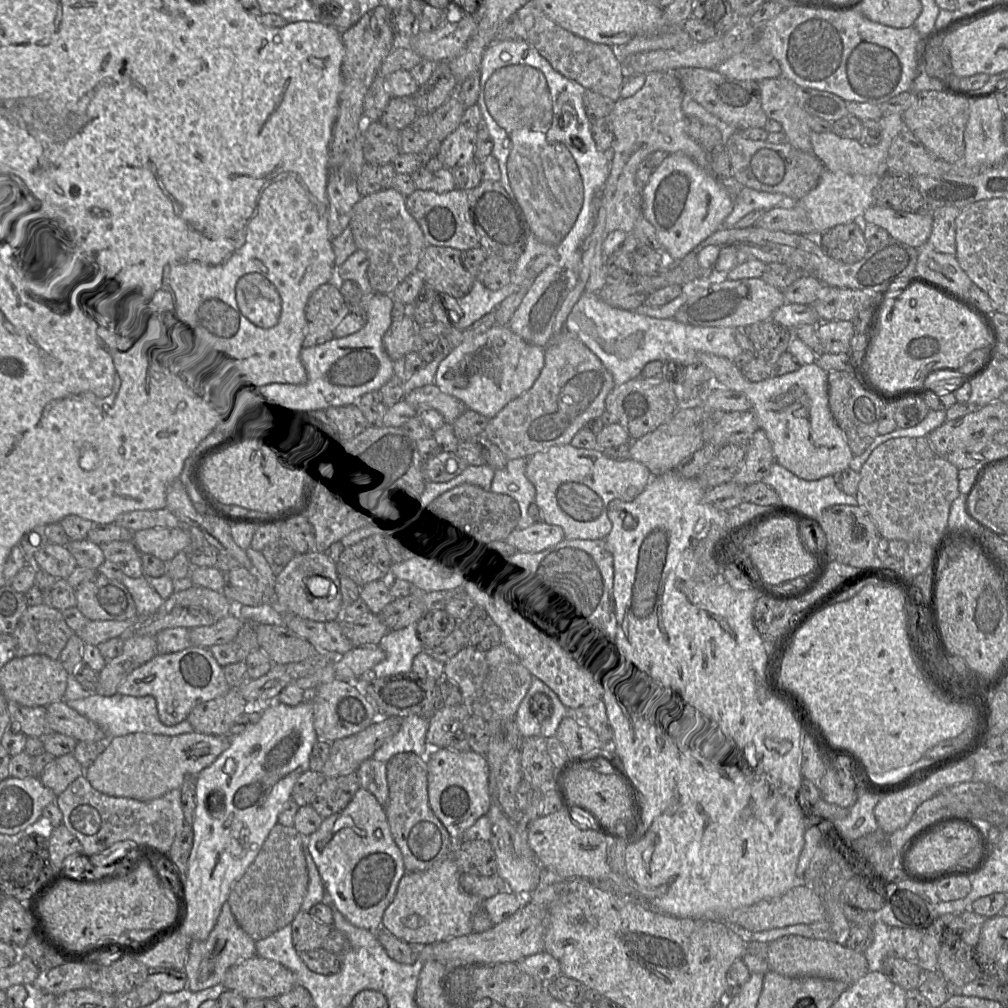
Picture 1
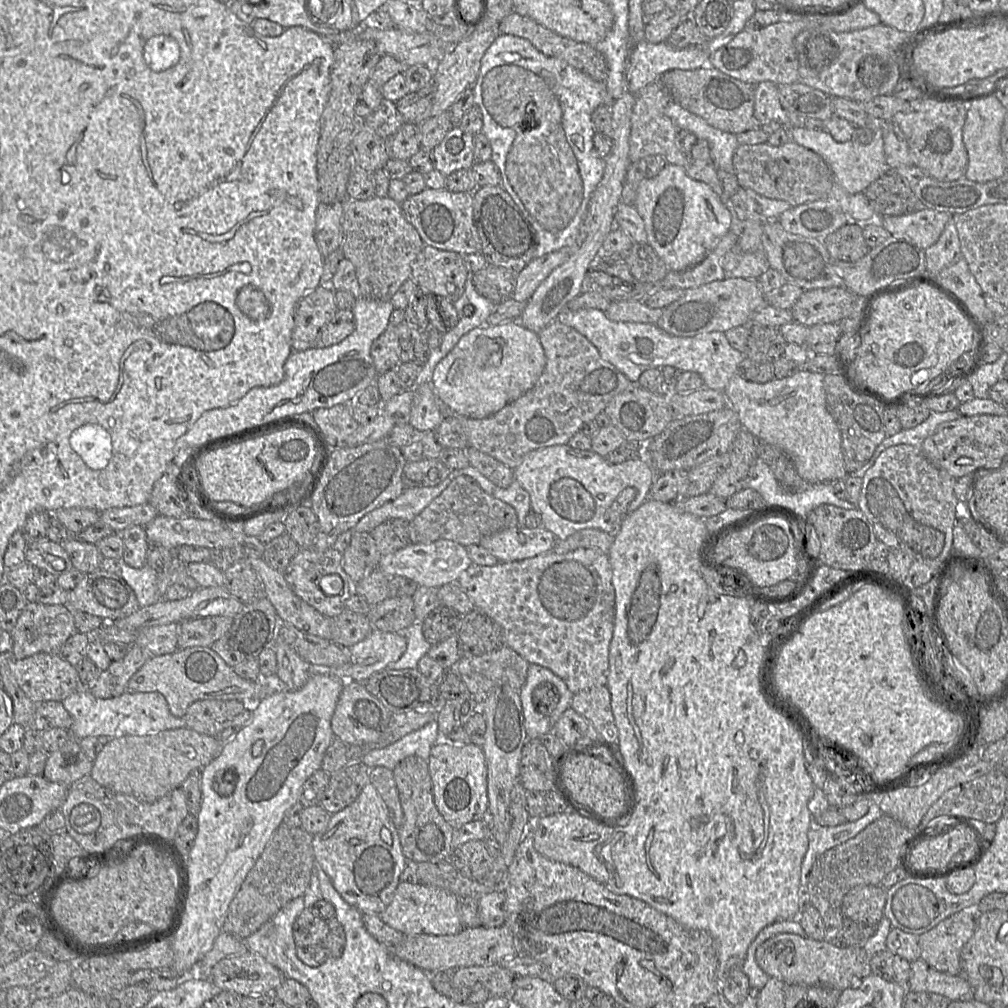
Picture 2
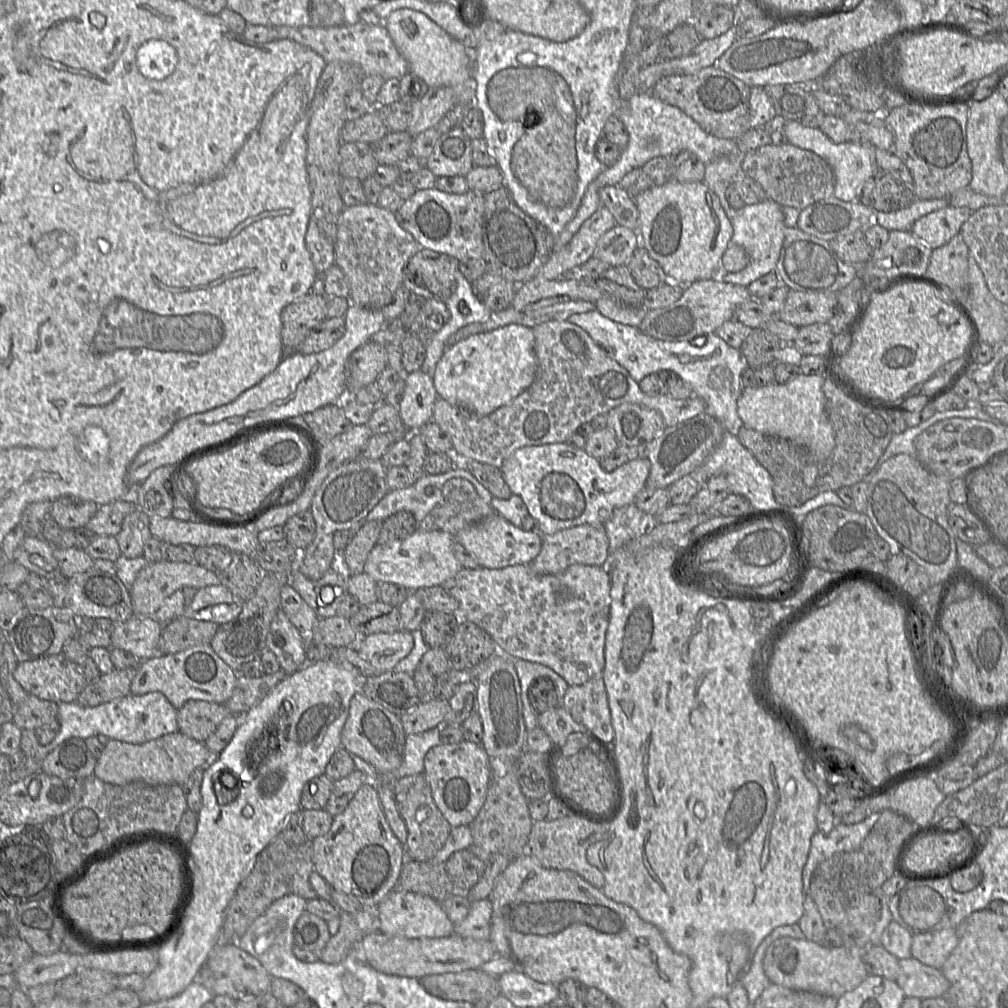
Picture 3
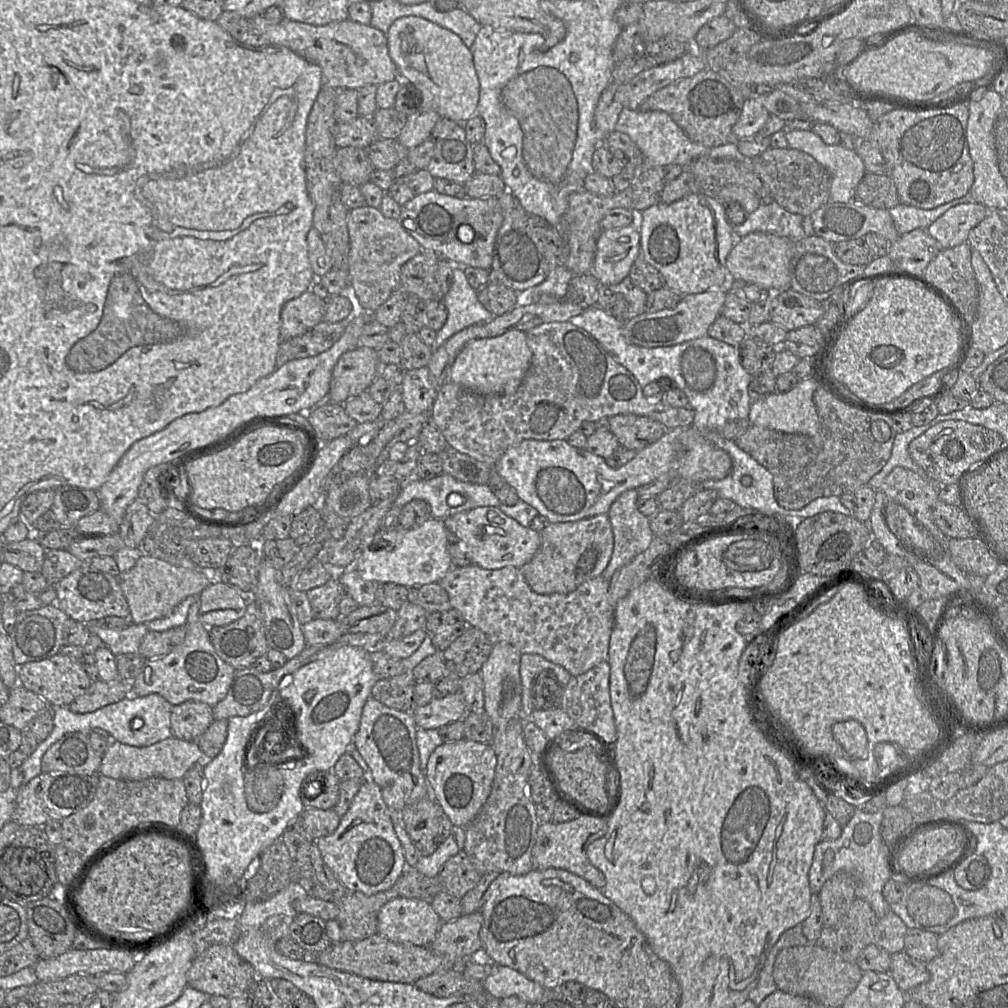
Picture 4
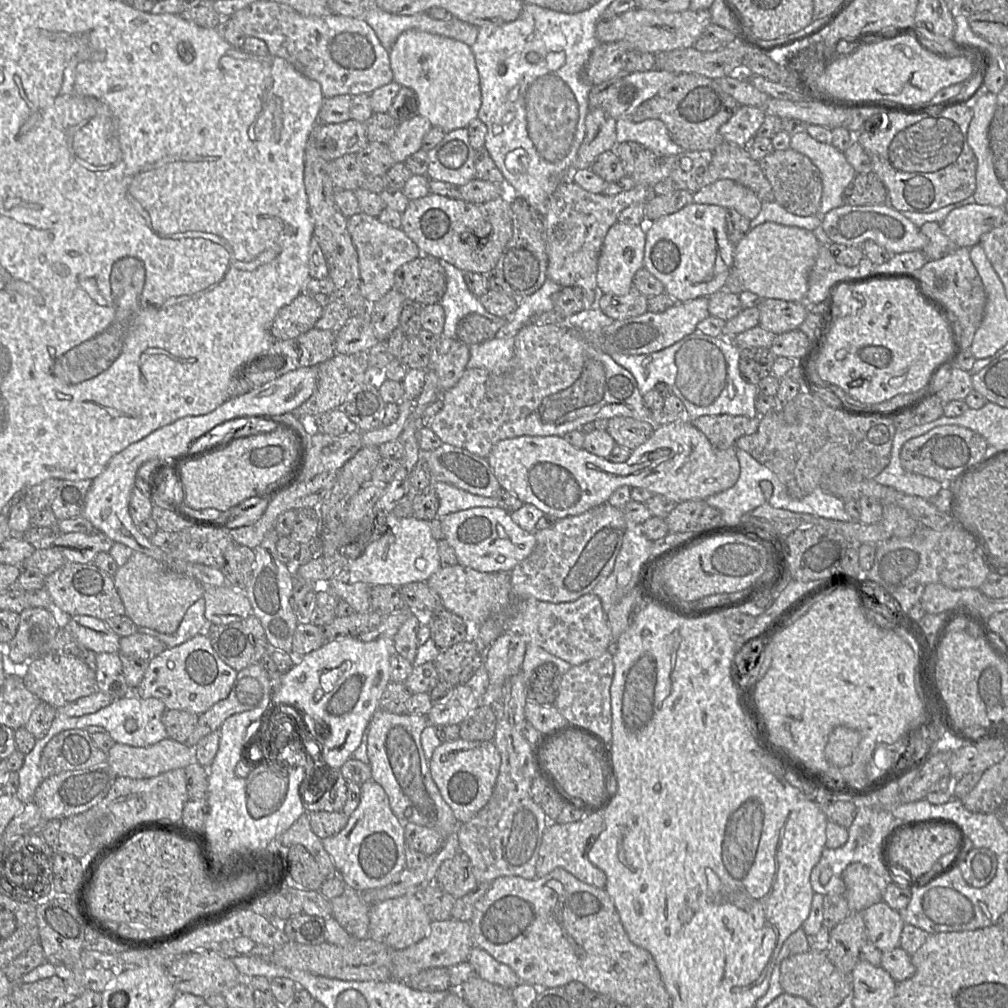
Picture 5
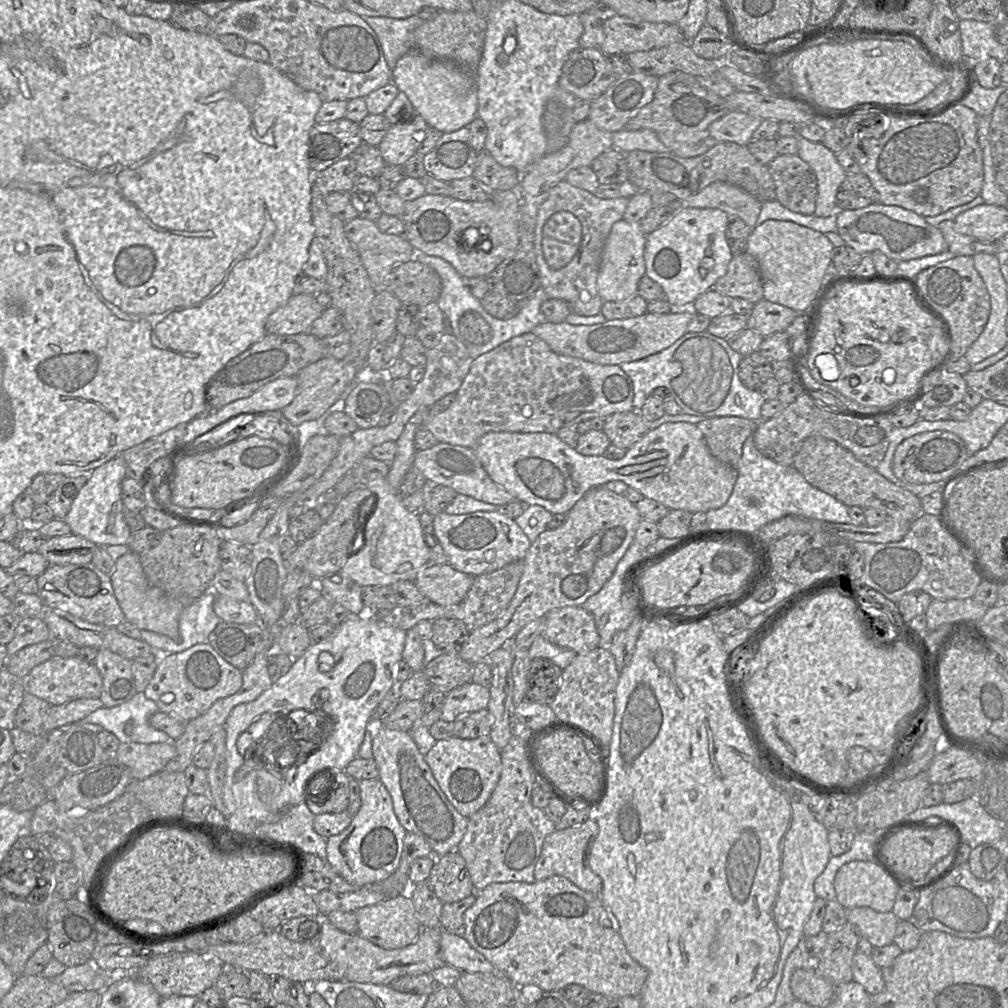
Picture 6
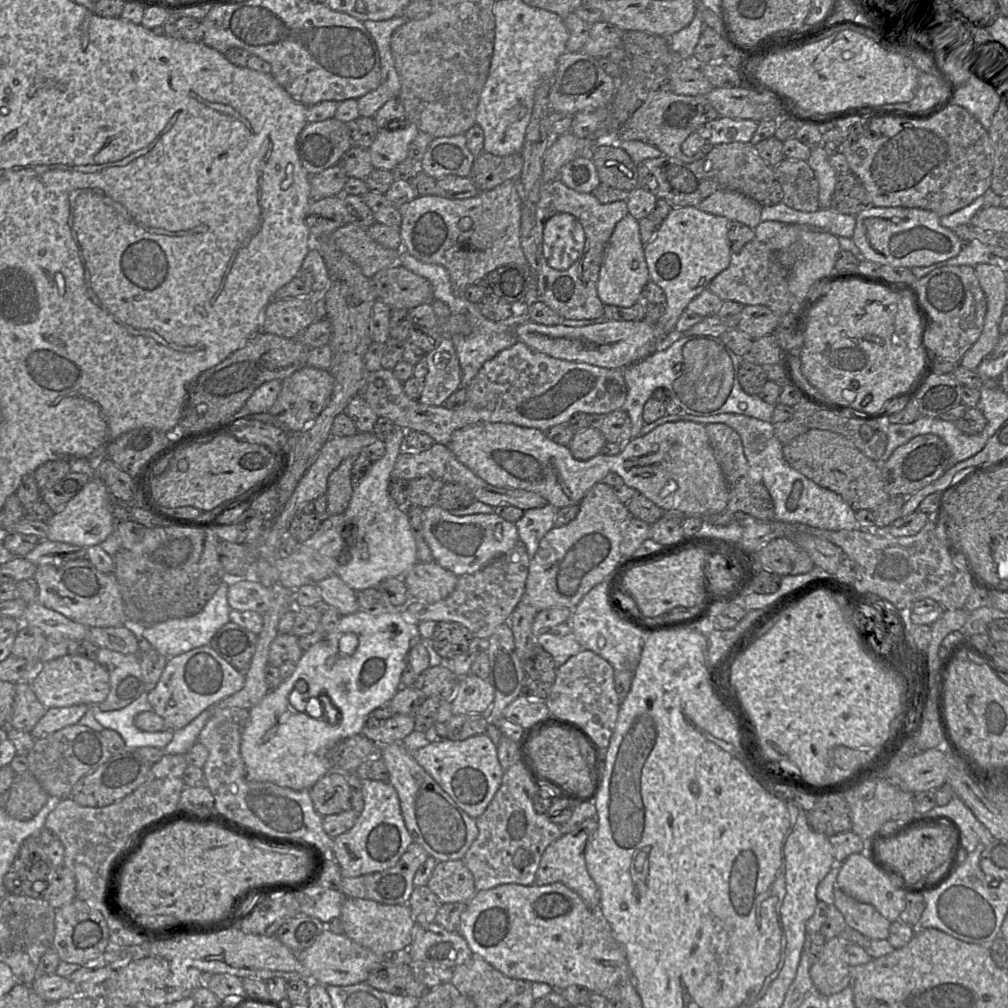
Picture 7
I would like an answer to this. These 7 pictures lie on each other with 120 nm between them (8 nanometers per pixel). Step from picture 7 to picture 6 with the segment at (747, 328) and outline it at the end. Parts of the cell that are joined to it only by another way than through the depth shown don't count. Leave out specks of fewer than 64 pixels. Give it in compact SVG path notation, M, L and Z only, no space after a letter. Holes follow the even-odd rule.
M762 299L754 304L748 327L767 337L785 331L798 315L799 313L791 308Z

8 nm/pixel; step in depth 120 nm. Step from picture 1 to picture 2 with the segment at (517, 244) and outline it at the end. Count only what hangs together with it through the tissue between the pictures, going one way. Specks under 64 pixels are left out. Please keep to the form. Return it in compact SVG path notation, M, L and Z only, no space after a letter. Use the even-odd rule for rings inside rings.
M499 186L477 187L473 191L473 220L486 262L518 274L535 259L537 235L511 196Z

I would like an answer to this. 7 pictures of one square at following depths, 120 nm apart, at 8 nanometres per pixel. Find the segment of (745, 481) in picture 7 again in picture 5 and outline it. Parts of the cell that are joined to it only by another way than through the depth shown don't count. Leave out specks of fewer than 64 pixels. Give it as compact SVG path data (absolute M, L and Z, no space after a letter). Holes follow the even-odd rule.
M705 415L692 421L694 427L700 430L718 449L735 448L736 441L745 435L755 433L759 427L760 416Z

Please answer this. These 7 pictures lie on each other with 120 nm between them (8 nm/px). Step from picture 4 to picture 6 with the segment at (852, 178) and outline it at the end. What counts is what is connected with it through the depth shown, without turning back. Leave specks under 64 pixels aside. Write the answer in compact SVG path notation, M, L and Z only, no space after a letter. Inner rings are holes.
M798 137L798 156L811 167L817 179L814 215L828 217L836 213L836 195L847 175L836 154L822 142Z

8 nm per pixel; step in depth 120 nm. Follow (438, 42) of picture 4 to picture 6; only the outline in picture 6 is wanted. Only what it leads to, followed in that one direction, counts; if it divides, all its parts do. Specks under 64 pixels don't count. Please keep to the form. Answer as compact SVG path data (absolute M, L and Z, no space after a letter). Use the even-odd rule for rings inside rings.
M416 49L404 54L392 69L392 83L405 93L416 115L420 115L429 128L442 133L457 131L477 117L478 97L475 76L447 60L432 59Z

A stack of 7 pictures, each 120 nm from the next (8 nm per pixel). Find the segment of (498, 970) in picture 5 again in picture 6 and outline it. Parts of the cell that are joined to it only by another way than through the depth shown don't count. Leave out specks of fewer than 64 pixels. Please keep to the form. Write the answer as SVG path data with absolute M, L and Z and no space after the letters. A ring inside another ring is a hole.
M442 930L440 950L444 963L461 972L492 973L495 971L494 966L475 950L461 933Z

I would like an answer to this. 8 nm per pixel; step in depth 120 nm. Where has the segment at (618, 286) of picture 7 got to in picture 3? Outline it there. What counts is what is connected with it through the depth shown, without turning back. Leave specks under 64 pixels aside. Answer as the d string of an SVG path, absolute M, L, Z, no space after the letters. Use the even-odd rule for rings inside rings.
M617 224L599 239L593 256L612 267L627 265L636 248L634 231Z

